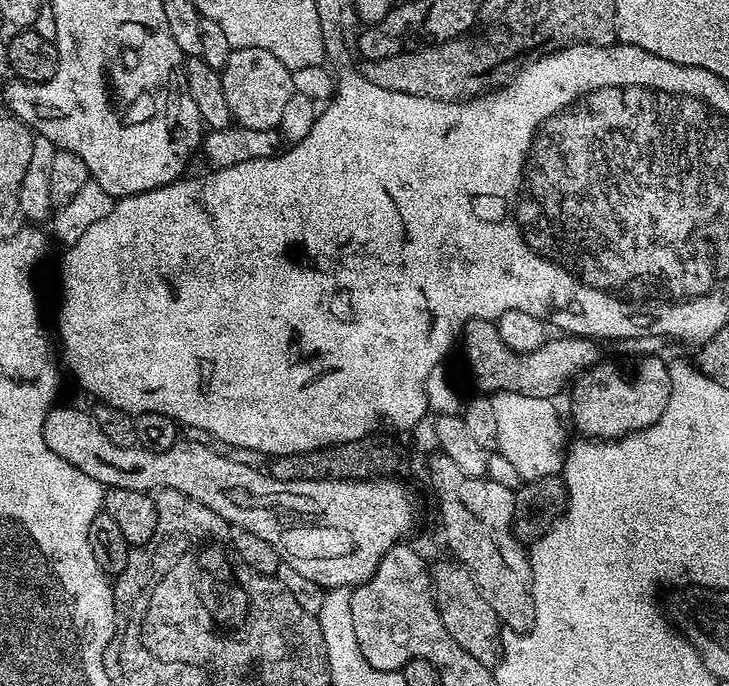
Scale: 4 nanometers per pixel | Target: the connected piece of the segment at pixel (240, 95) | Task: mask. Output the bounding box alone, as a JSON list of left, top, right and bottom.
[220,48,293,130]

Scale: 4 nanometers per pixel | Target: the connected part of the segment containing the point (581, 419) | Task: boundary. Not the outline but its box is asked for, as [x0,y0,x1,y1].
[572,354,672,440]

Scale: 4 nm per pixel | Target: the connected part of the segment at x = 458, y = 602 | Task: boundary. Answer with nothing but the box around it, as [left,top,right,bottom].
[431,563,502,669]

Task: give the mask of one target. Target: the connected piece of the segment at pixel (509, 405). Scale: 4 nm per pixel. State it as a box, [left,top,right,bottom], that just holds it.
[491,392,566,481]

